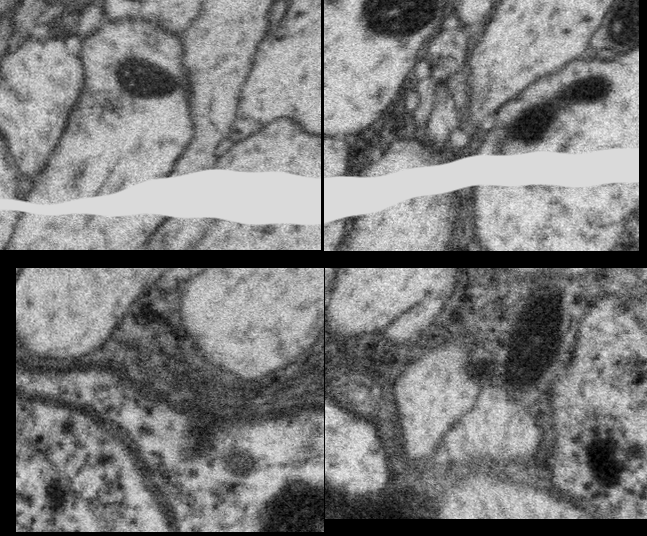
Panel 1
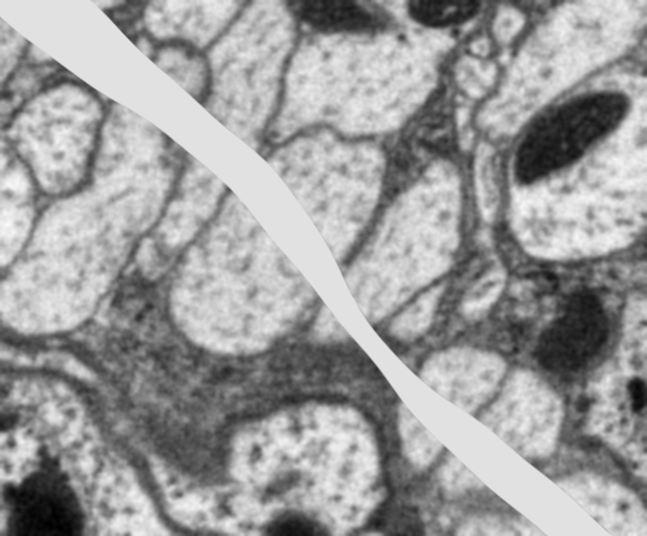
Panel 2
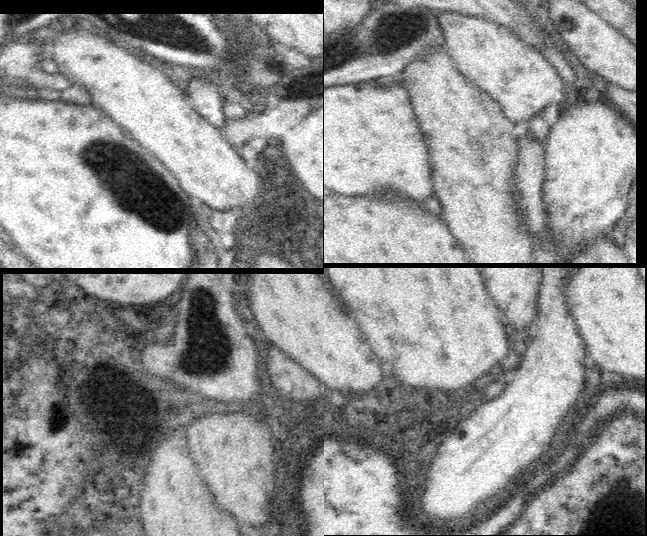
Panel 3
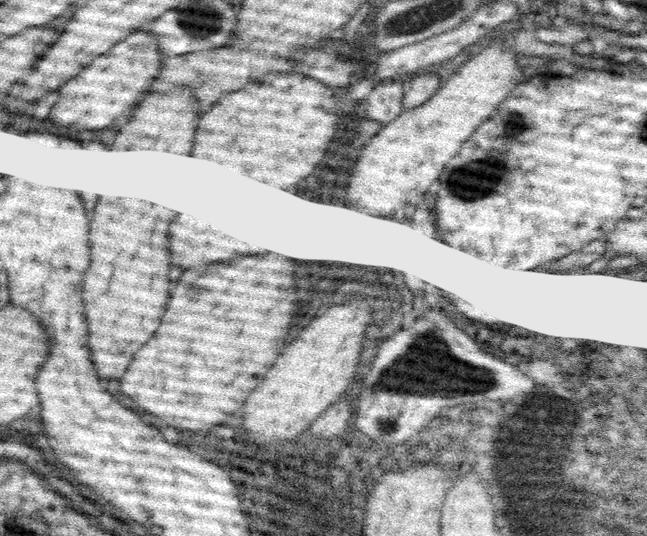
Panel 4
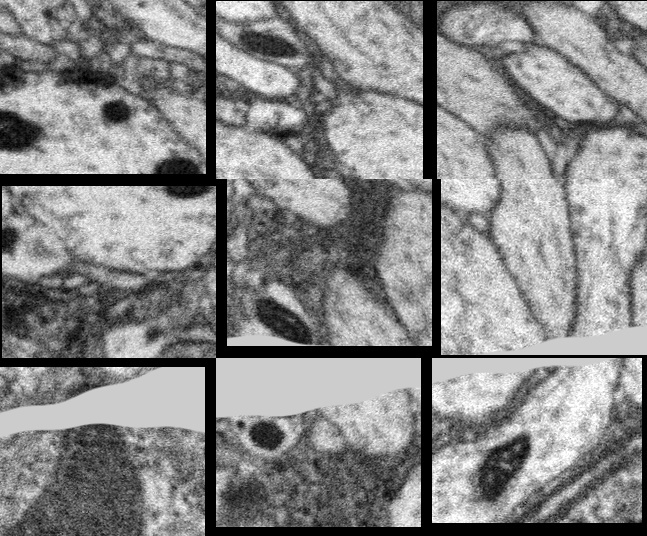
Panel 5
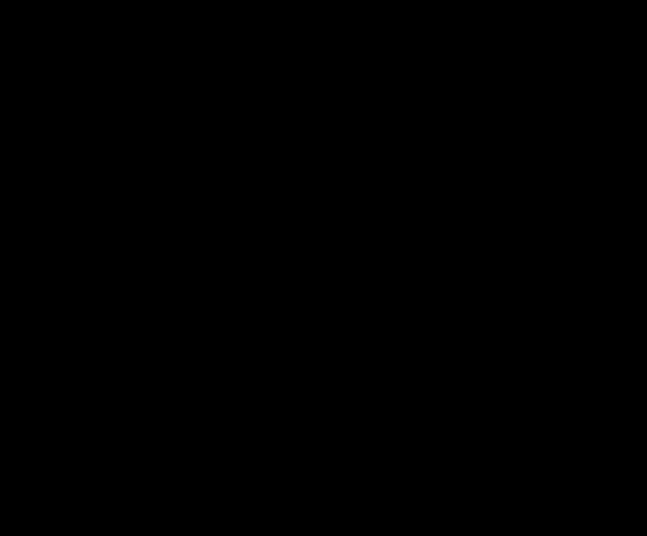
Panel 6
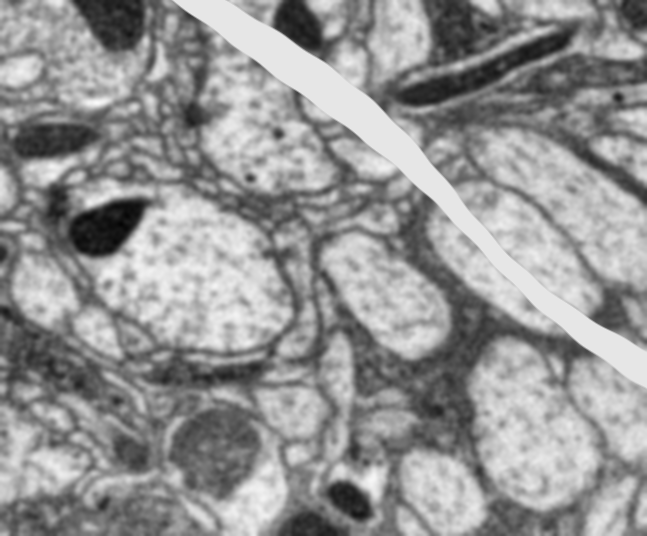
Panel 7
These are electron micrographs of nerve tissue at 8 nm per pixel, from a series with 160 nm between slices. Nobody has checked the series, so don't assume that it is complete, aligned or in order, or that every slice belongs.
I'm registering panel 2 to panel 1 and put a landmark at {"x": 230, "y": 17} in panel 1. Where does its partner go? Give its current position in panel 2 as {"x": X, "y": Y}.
{"x": 282, "y": 2}

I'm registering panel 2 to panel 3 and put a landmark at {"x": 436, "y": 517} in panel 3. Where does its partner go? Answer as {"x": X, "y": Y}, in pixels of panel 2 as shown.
{"x": 221, "y": 497}

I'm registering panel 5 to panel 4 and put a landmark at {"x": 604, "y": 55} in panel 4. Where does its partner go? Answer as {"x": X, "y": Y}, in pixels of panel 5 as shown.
{"x": 27, "y": 50}

